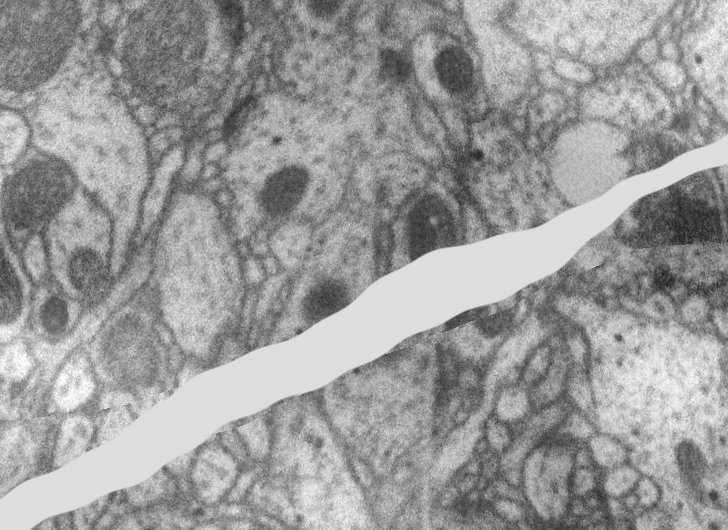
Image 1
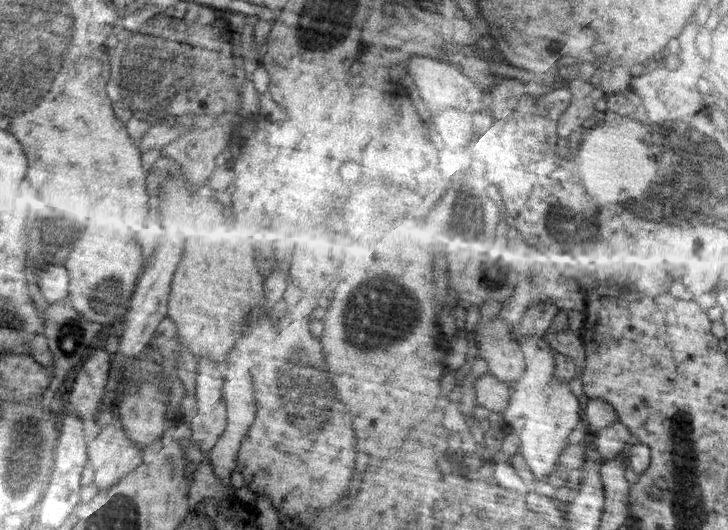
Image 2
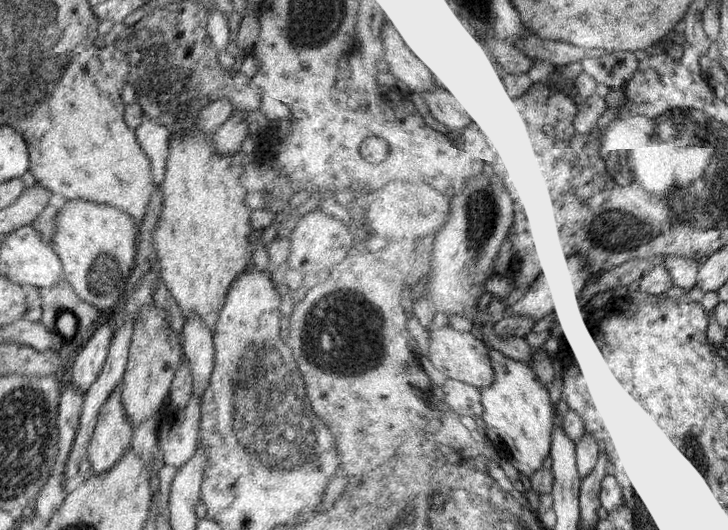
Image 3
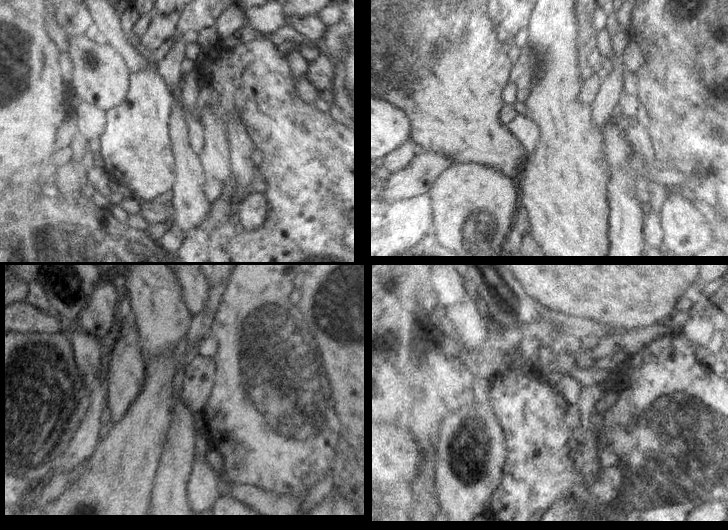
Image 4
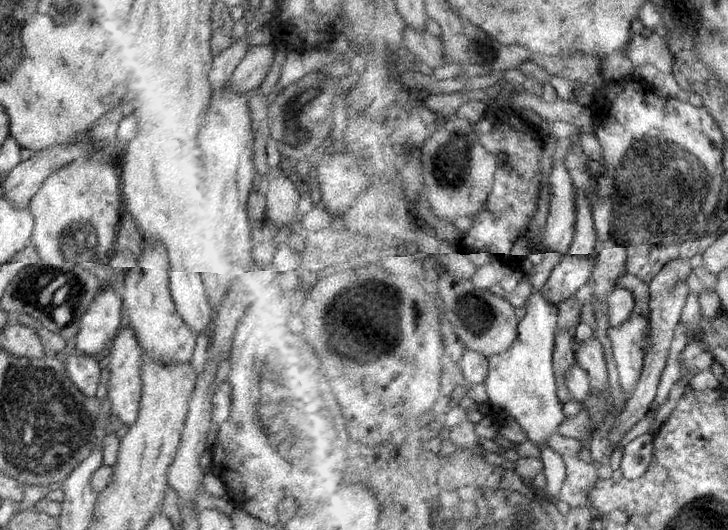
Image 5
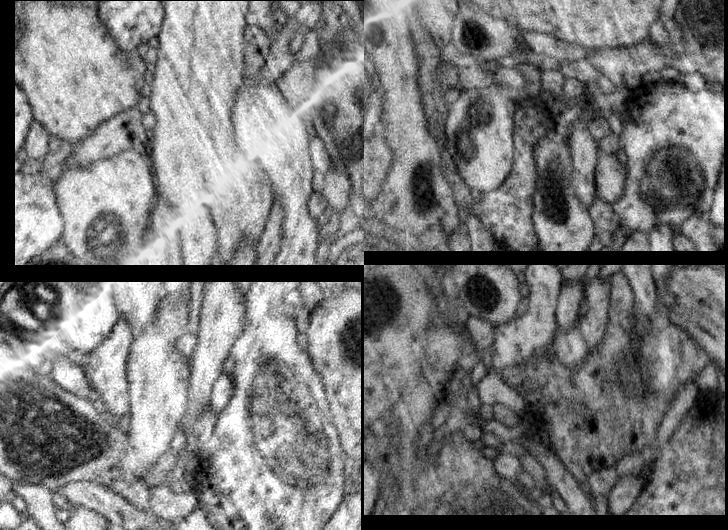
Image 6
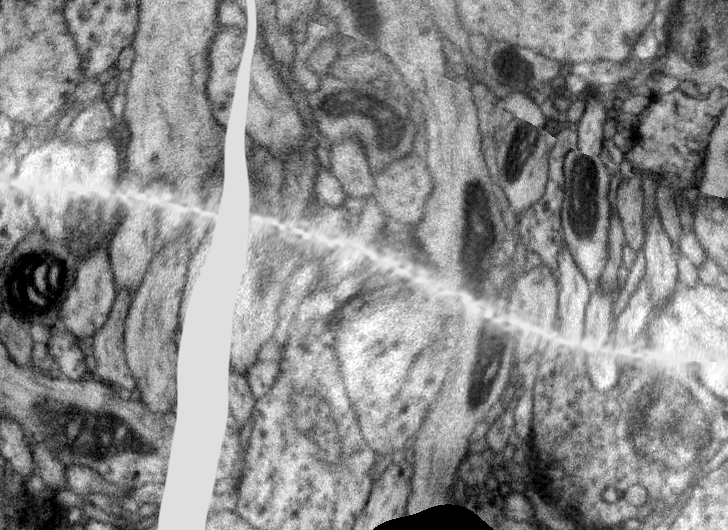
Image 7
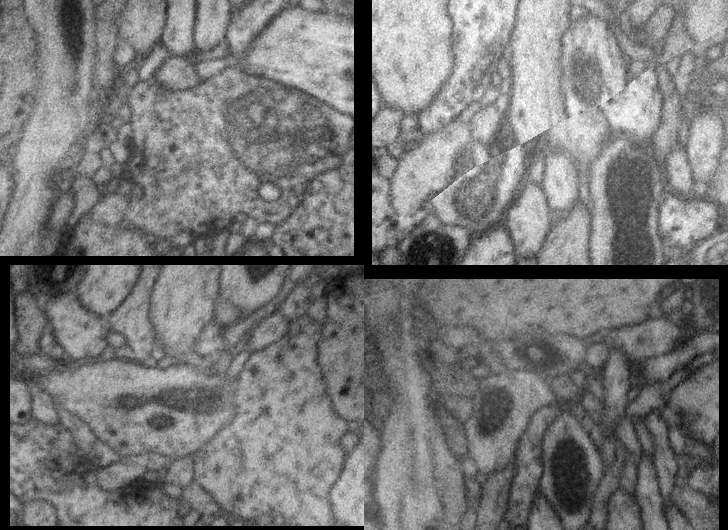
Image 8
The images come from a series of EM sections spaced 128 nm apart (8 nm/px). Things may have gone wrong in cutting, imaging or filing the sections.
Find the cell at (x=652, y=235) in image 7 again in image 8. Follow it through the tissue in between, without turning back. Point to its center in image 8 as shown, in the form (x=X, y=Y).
(x=657, y=523)

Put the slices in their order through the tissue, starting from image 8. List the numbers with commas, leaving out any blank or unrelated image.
8, 7, 6, 5, 4, 3, 2, 1

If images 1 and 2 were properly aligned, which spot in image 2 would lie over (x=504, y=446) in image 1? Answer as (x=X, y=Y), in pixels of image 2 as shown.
(x=504, y=421)

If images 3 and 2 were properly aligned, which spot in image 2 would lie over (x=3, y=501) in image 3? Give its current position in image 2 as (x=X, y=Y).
(x=16, y=498)

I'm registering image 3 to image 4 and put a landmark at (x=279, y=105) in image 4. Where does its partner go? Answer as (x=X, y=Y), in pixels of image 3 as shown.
(x=684, y=368)

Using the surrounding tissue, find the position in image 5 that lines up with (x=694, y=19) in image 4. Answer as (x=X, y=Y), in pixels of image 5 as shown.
(x=337, y=14)

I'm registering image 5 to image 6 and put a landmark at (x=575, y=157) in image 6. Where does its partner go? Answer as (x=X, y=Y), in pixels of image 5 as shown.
(x=561, y=171)

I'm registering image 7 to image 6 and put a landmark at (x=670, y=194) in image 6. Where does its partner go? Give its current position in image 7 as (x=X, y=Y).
(x=680, y=197)

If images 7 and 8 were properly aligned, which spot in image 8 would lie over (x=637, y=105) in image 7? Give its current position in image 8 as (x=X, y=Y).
(x=659, y=387)

